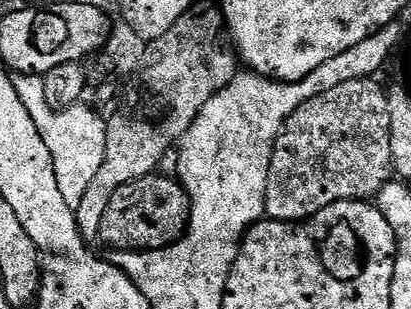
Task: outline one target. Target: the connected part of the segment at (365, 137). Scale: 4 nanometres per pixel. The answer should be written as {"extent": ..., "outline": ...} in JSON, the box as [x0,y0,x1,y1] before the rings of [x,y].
{"extent":[265,78,393,223],"outline":[[[374,78],[358,79],[357,81],[345,81],[345,85],[337,85],[333,89],[325,89],[317,97],[301,104],[295,112],[285,121],[281,133],[275,142],[273,157],[269,165],[269,185],[265,189],[265,215],[269,219],[278,219],[280,223],[298,223],[318,213],[334,203],[341,201],[371,201],[378,196],[379,190],[385,184],[392,182],[393,168],[391,166],[391,126],[389,125],[389,101],[385,91],[375,84]]]}

